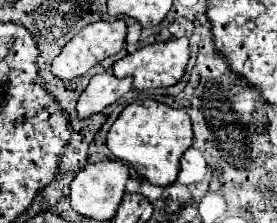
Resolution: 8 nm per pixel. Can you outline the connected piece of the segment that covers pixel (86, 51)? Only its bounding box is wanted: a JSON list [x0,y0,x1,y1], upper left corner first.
[50,18,126,80]

